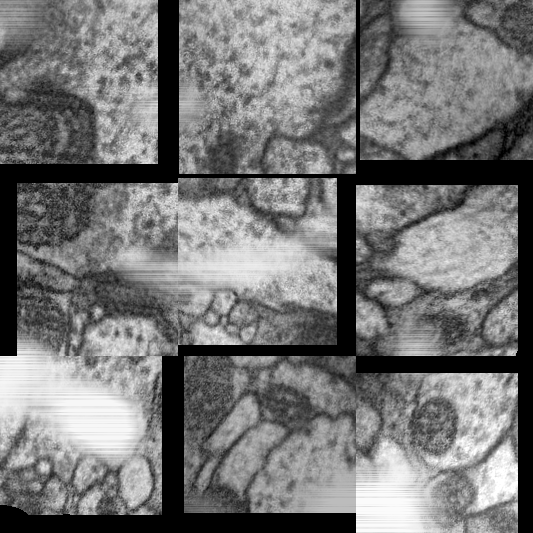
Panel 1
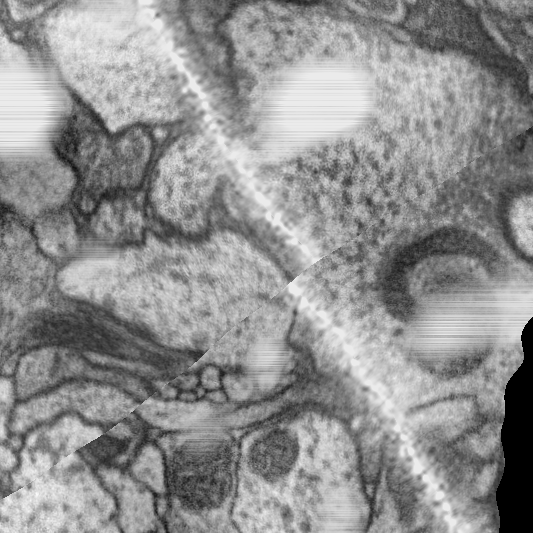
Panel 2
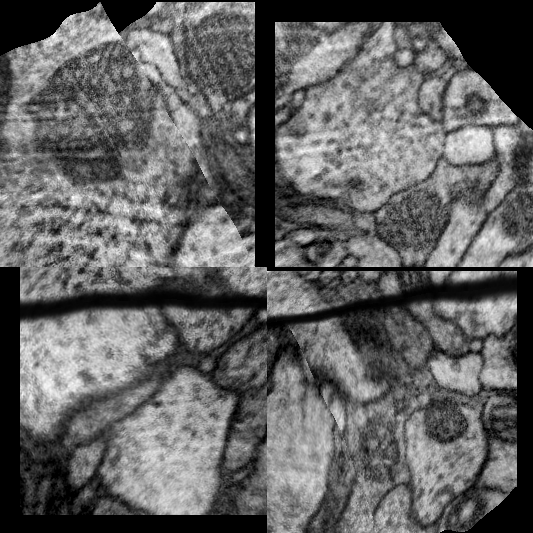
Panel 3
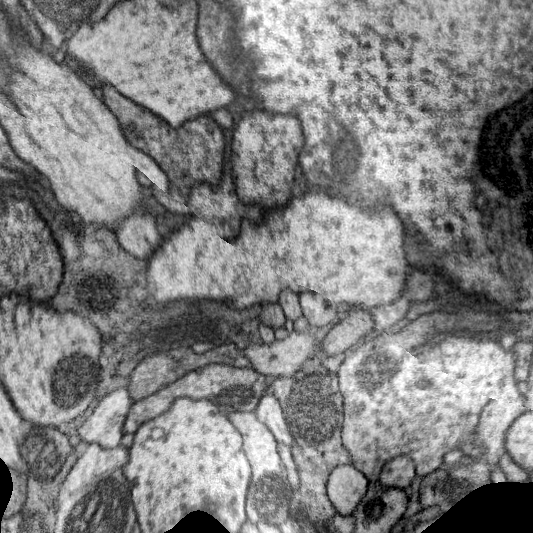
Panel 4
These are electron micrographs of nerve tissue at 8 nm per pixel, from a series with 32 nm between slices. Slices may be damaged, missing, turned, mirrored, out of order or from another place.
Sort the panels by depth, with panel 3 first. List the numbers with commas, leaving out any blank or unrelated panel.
3, 1, 4, 2

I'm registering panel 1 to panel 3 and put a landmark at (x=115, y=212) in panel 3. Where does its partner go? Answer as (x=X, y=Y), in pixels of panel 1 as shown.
(x=124, y=141)

